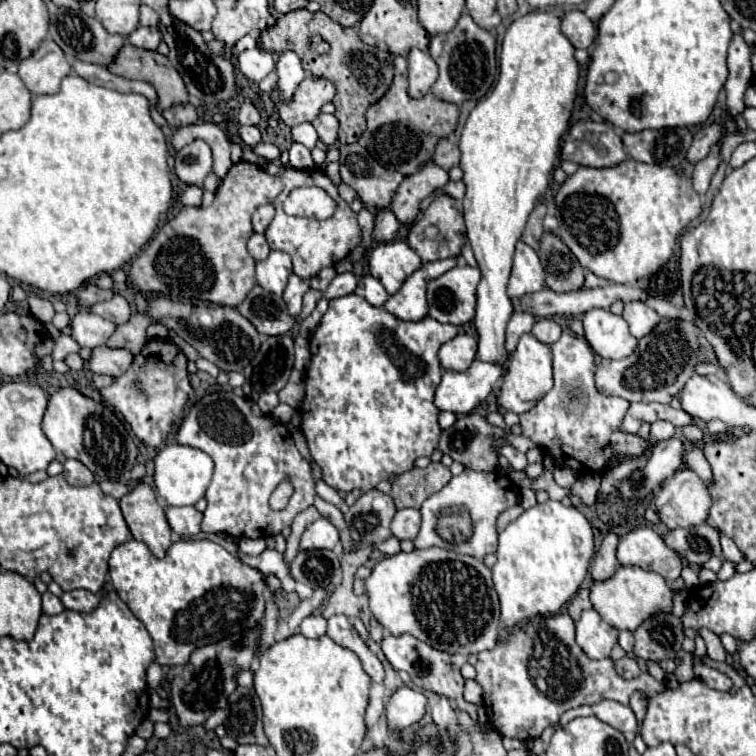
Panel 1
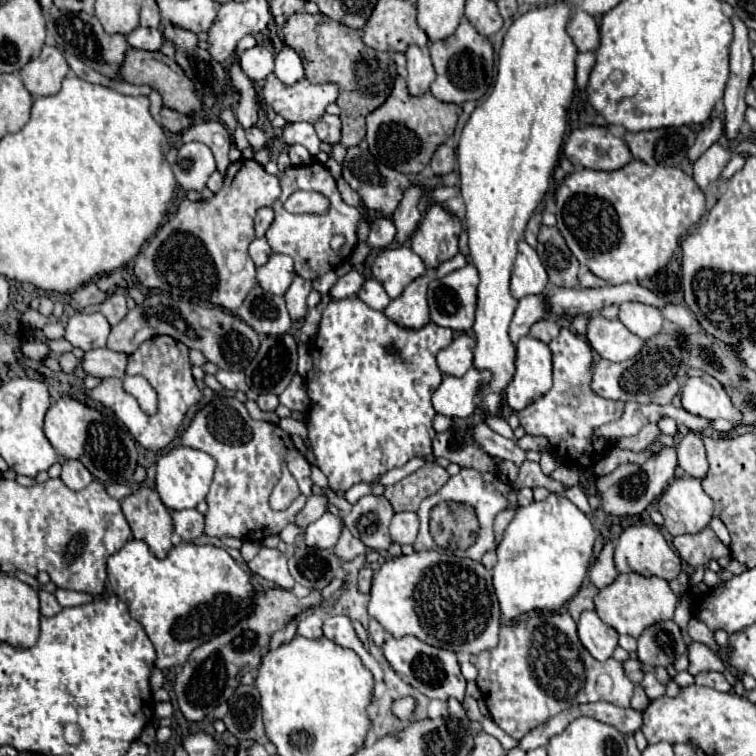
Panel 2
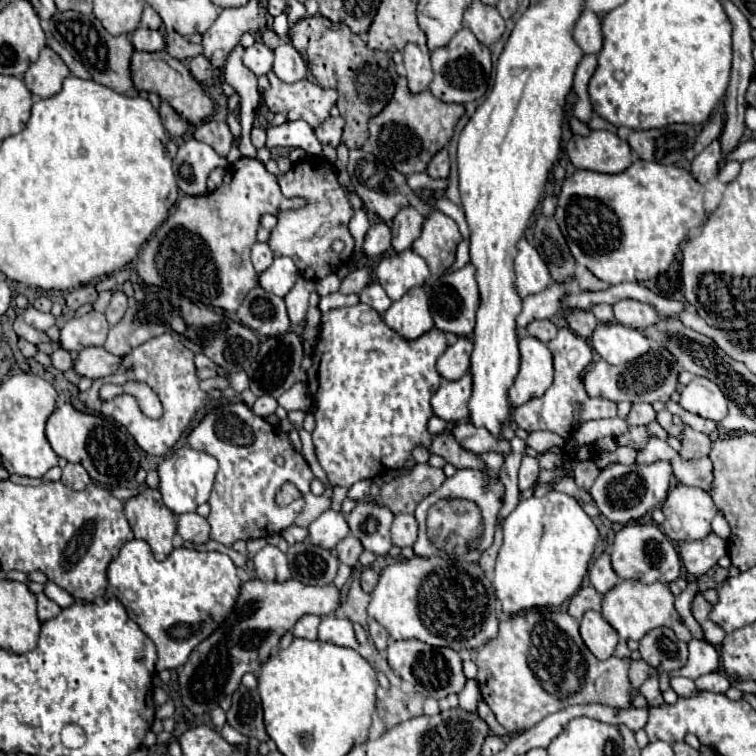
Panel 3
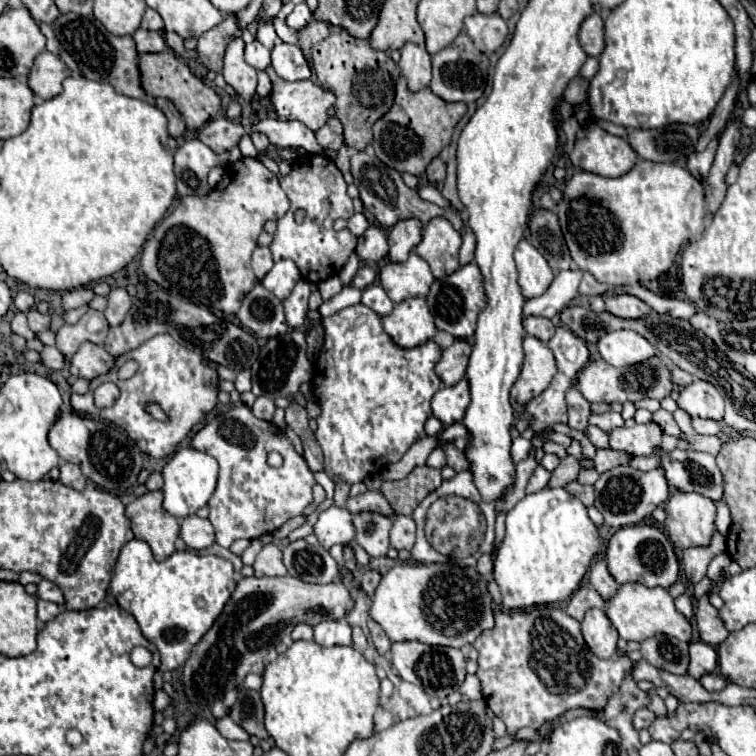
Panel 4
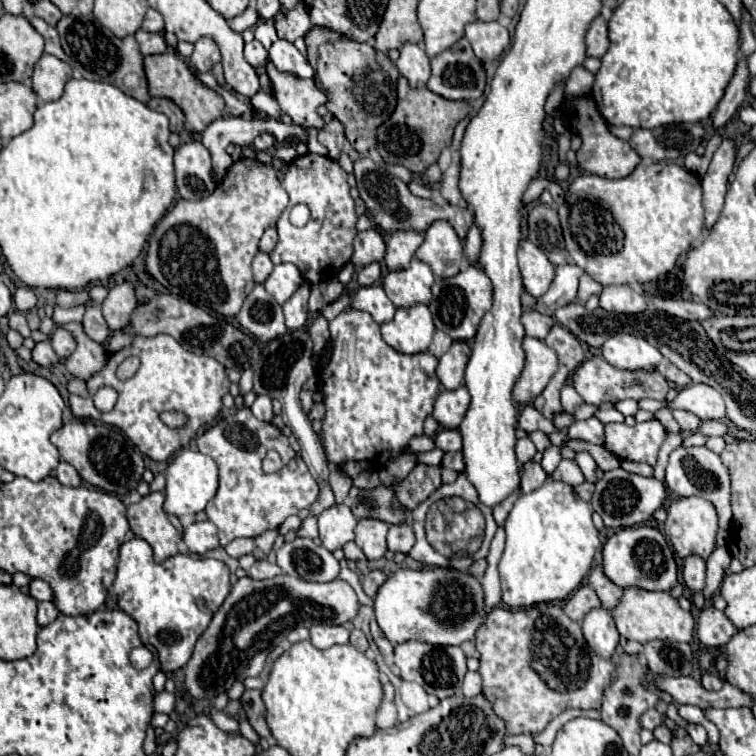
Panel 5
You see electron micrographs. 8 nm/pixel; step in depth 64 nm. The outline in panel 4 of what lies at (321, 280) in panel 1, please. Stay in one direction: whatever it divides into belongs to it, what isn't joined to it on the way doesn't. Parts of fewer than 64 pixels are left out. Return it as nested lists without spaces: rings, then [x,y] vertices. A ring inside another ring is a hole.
[[[334,276],[334,278],[328,278],[326,282],[320,282],[318,288],[320,288],[322,298],[324,298],[324,300],[330,300],[332,296],[336,296],[336,294],[342,290],[342,282],[338,280],[338,276]]]

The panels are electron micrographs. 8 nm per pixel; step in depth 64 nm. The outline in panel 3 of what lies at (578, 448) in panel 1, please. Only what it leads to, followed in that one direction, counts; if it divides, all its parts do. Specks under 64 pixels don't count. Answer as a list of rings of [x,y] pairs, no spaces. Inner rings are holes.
[[[560,328],[558,336],[548,342],[548,348],[554,356],[554,382],[552,386],[544,392],[540,398],[532,398],[530,402],[518,406],[514,410],[514,420],[520,428],[526,432],[536,432],[536,430],[550,430],[566,438],[564,452],[570,454],[570,448],[574,448],[574,434],[576,426],[572,424],[572,412],[580,408],[582,418],[580,422],[586,420],[598,420],[598,418],[614,418],[616,416],[616,404],[610,400],[602,398],[590,398],[582,386],[582,372],[592,360],[592,348],[584,338],[578,338],[570,328]]]

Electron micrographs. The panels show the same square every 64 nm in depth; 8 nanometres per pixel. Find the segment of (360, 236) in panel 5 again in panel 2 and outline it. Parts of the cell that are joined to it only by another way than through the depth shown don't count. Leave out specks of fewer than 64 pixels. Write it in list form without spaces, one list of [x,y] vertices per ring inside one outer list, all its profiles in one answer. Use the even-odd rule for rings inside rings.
[[[378,218],[372,222],[372,230],[370,230],[370,236],[366,242],[370,248],[384,250],[384,248],[394,244],[394,234],[396,234],[396,228],[394,228],[392,220],[390,218]]]

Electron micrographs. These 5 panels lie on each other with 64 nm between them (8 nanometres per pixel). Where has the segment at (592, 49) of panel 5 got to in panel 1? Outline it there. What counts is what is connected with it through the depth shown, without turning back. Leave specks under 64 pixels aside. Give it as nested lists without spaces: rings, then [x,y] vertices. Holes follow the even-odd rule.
[[[572,10],[562,16],[562,32],[570,38],[576,48],[584,50],[588,50],[596,38],[594,22],[580,10]]]

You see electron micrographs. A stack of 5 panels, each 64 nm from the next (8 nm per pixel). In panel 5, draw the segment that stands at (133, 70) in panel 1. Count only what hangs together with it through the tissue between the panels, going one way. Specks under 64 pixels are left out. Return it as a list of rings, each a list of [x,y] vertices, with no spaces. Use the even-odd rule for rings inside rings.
[[[164,52],[164,54],[154,54],[154,56],[146,56],[144,58],[144,68],[146,68],[146,78],[148,78],[148,88],[150,88],[150,96],[162,96],[162,98],[170,98],[178,108],[182,108],[186,122],[184,128],[192,134],[200,134],[210,122],[222,118],[224,114],[224,100],[210,88],[206,88],[204,84],[200,84],[192,70],[180,60],[176,58],[176,52]]]

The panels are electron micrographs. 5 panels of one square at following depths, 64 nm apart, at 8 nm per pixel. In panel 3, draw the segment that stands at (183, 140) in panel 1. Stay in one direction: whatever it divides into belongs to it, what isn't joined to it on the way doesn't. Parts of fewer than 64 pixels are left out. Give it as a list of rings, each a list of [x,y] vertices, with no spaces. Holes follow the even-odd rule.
[[[208,120],[202,126],[198,126],[194,130],[194,138],[200,142],[210,144],[218,154],[226,156],[228,150],[232,148],[232,144],[236,142],[234,134],[230,132],[226,122],[218,122],[218,120]]]

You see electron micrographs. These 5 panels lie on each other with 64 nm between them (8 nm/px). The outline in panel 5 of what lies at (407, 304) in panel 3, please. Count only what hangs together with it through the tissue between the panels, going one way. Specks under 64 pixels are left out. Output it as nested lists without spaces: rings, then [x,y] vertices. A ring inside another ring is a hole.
[[[418,304],[412,308],[398,308],[394,320],[382,324],[382,340],[396,352],[420,354],[428,350],[434,330],[428,306]]]

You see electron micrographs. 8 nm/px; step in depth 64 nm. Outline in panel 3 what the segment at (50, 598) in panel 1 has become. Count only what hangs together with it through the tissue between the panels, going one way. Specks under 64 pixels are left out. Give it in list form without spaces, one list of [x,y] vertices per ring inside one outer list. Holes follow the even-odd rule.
[[[44,592],[36,594],[36,598],[38,598],[38,618],[40,618],[40,622],[46,622],[46,620],[60,614],[62,608],[56,602],[52,602]]]

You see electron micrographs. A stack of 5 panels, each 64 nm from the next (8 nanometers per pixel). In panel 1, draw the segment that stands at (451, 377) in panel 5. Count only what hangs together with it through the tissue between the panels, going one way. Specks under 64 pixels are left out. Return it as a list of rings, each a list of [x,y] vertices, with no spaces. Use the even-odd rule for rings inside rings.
[[[458,334],[456,338],[452,338],[450,342],[446,342],[440,352],[438,352],[438,358],[440,358],[440,366],[444,370],[454,370],[454,372],[464,372],[470,368],[470,364],[474,362],[474,356],[476,356],[476,338],[472,334]]]

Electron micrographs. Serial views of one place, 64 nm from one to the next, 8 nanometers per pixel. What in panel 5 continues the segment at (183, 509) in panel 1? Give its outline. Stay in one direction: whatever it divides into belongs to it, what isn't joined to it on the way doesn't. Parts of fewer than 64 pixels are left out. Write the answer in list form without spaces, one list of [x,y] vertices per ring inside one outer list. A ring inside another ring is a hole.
[[[194,522],[184,528],[184,542],[192,554],[206,554],[218,548],[216,526],[212,522]]]

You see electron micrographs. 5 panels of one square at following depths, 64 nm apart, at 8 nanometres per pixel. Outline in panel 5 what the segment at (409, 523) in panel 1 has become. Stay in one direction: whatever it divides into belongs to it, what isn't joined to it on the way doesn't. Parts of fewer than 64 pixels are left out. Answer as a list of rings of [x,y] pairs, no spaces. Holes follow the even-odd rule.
[[[408,522],[402,526],[390,526],[388,530],[388,550],[390,552],[404,552],[408,554],[414,546],[414,530]]]

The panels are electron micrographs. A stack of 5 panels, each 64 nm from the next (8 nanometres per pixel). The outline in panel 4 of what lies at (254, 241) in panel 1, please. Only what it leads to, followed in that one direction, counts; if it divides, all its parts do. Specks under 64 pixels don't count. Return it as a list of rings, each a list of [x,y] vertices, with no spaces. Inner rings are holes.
[[[258,246],[252,254],[252,268],[254,268],[254,274],[258,280],[262,280],[270,270],[272,270],[274,262],[272,262],[272,254],[270,254],[270,248],[264,248],[264,246]]]

